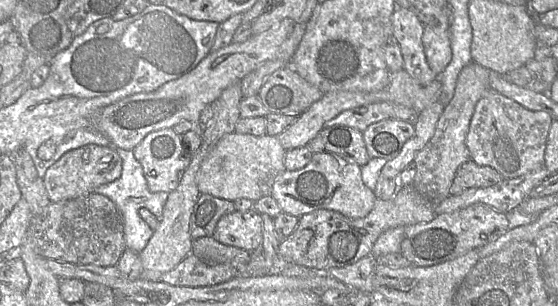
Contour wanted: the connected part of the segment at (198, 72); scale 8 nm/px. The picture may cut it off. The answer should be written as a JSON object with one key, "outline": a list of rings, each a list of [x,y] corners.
{"outline":[[[285,18],[271,26],[268,30],[258,35],[250,36],[245,42],[232,42],[223,48],[211,51],[193,70],[180,78],[168,81],[153,92],[133,94],[104,107],[97,117],[97,128],[108,138],[111,146],[114,148],[132,151],[150,132],[164,128],[173,128],[182,120],[199,123],[199,117],[203,109],[217,100],[222,91],[231,83],[241,81],[241,79],[266,61],[280,59],[290,63],[304,33],[302,22]]]}

